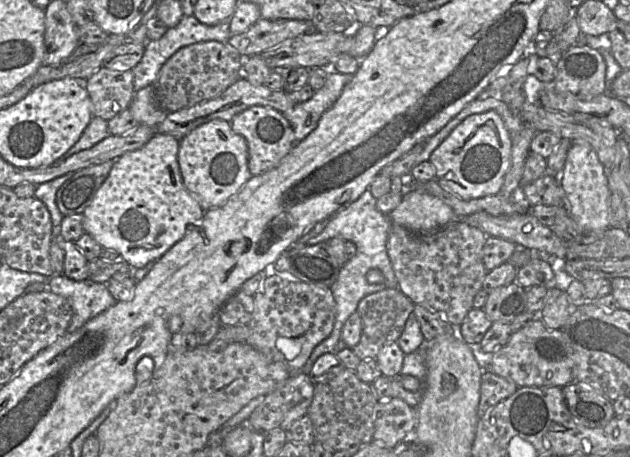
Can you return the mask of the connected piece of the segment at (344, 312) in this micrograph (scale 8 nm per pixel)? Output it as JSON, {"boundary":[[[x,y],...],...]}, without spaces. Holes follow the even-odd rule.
{"boundary":[[[367,189],[348,207],[331,217],[325,229],[320,234],[310,238],[307,242],[308,245],[316,245],[321,242],[326,242],[331,238],[341,238],[344,241],[351,241],[355,244],[356,255],[340,269],[336,281],[330,287],[336,303],[333,330],[325,340],[314,348],[308,361],[299,372],[308,375],[314,362],[320,356],[326,353],[333,353],[335,347],[341,340],[341,330],[344,323],[357,311],[358,304],[363,298],[385,289],[398,287],[398,281],[387,253],[387,239],[391,220],[389,215],[386,215],[377,209],[376,201],[377,199],[371,194],[370,190]],[[371,269],[379,269],[383,273],[385,277],[383,283],[370,284],[367,282],[366,274]]]}

